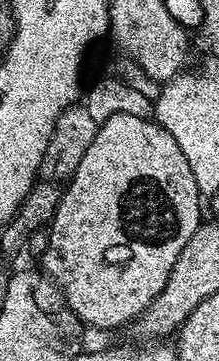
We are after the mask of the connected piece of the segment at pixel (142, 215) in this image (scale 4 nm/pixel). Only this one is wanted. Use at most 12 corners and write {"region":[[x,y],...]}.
{"region":[[98,124],[39,259],[86,326],[136,322],[202,225],[179,143]]}

